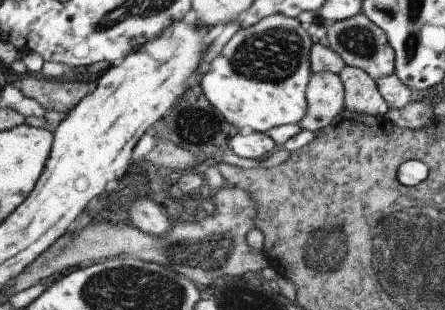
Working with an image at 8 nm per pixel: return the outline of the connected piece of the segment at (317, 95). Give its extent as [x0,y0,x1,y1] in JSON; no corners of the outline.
[298,71,343,133]

